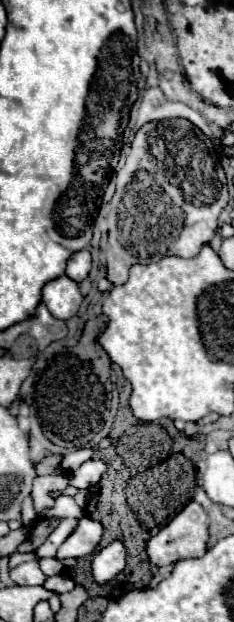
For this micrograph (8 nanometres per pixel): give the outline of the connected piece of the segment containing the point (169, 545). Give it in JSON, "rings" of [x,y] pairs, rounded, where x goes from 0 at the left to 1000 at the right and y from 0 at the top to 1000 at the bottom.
{"rings":[[[838,805],[803,809],[624,876],[658,908],[735,908],[769,899],[863,895],[889,886],[889,828]]]}

